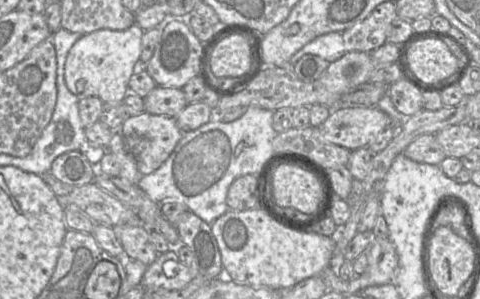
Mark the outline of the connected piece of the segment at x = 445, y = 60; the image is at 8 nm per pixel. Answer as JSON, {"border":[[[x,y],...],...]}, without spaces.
{"border":[[[421,39],[402,53],[405,72],[419,83],[435,83],[450,76],[458,67],[457,58],[448,46],[437,39]]]}

